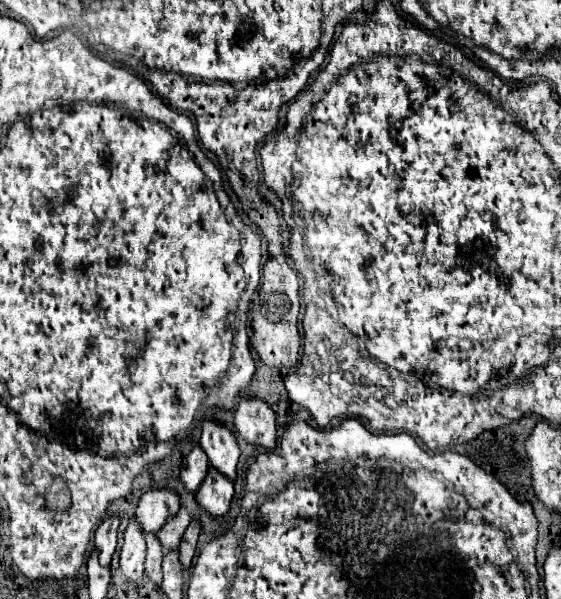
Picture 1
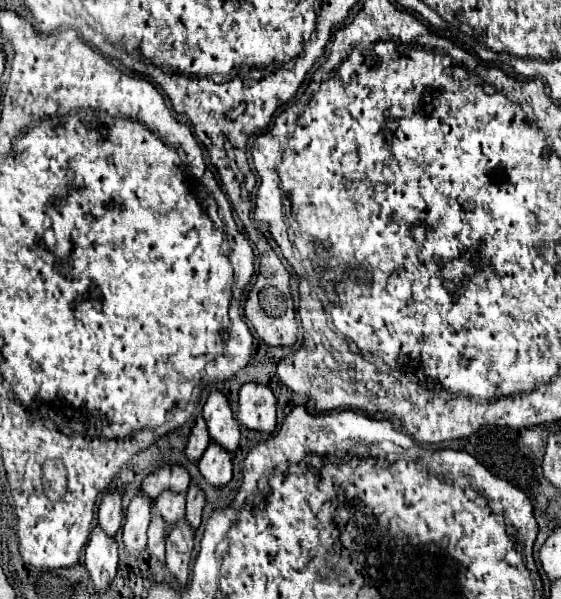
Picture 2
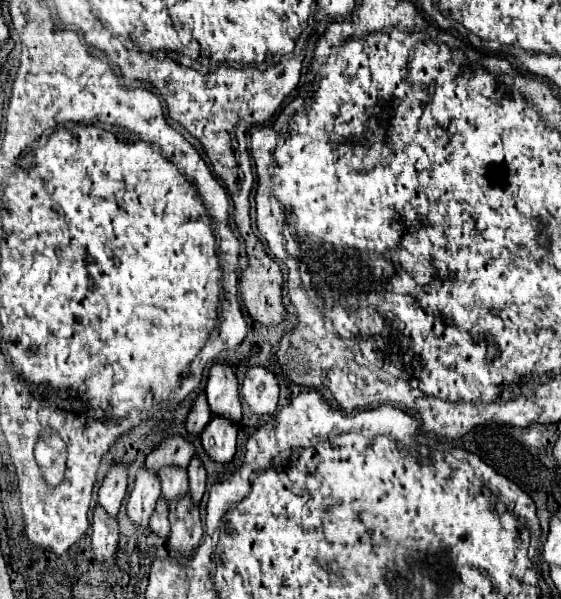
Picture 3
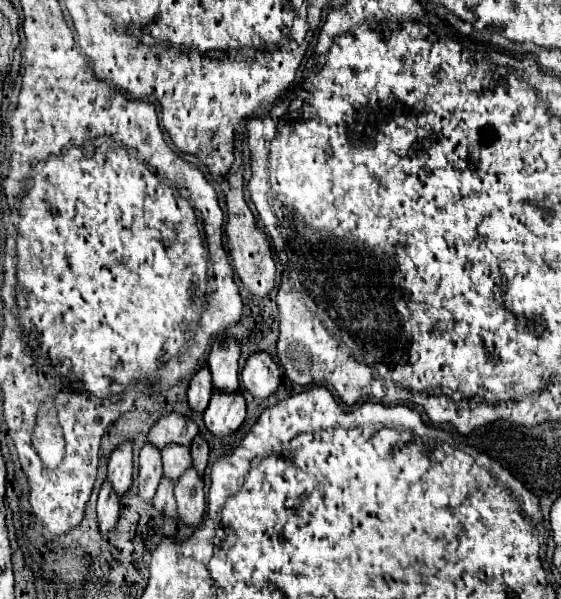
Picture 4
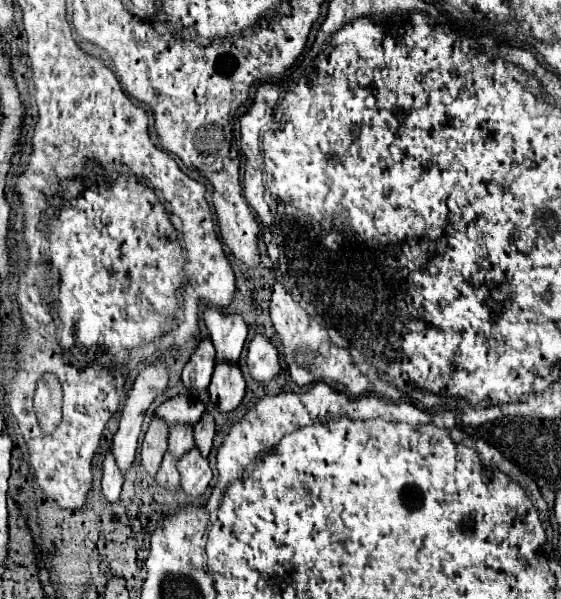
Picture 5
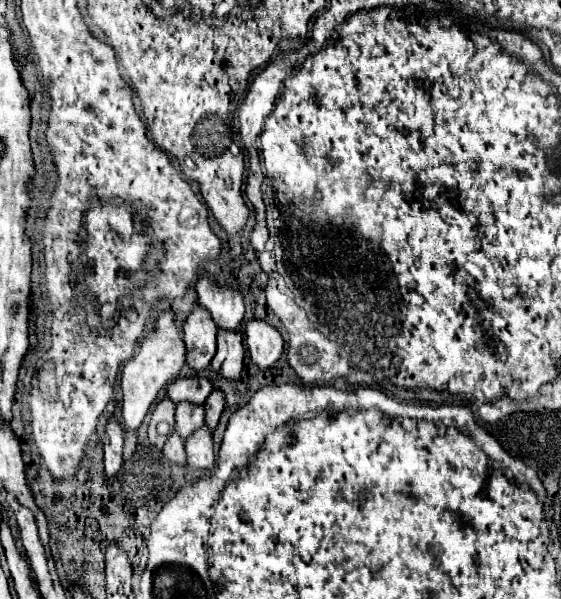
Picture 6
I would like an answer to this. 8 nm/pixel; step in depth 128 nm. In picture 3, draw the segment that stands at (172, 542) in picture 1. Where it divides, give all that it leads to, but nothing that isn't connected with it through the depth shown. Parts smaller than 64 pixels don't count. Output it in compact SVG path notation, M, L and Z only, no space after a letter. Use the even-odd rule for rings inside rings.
M164 468L160 472L160 484L162 484L162 498L168 504L188 494L188 476L186 470L182 468Z

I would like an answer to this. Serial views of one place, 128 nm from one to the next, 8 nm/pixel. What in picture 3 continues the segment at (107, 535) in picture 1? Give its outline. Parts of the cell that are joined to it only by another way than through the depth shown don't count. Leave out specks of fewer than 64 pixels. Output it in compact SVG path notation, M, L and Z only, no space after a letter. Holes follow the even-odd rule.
M112 466L108 476L104 478L100 490L98 490L98 504L112 518L118 516L118 510L120 510L122 500L126 496L126 484L128 484L126 468L124 466Z

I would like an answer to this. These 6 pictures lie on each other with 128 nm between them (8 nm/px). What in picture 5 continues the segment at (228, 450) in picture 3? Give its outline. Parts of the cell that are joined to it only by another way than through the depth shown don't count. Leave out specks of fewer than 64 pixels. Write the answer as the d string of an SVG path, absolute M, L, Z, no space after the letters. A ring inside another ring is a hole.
M216 364L210 382L210 402L224 414L234 412L244 400L244 378L238 366Z

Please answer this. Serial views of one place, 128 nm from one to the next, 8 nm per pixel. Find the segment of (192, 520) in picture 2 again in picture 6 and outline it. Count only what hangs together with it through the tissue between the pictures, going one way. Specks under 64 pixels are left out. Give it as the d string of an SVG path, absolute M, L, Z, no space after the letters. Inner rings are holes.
M212 392L208 396L208 400L204 402L204 410L206 410L206 428L208 430L214 430L218 420L220 420L220 414L222 414L222 408L224 408L224 396L222 392Z

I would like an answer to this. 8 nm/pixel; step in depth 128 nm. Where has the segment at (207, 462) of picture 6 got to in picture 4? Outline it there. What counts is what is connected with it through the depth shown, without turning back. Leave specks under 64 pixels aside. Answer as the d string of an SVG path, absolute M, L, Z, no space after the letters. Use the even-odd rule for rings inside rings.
M188 468L174 486L178 504L178 526L198 526L204 516L204 482L194 468Z

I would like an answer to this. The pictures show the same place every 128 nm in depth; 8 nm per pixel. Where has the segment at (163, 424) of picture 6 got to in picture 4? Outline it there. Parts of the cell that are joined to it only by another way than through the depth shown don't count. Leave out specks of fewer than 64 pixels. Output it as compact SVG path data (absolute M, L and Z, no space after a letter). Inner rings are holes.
M146 444L140 450L140 460L138 460L138 492L144 502L150 502L156 494L156 488L162 478L162 460L160 460L160 450L156 450L152 444Z

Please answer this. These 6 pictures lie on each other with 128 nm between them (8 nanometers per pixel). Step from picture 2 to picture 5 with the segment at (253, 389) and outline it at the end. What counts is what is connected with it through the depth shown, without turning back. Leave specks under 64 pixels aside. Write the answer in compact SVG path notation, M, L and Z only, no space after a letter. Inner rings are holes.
M256 336L248 348L248 370L256 382L268 382L280 372L278 350L264 336Z

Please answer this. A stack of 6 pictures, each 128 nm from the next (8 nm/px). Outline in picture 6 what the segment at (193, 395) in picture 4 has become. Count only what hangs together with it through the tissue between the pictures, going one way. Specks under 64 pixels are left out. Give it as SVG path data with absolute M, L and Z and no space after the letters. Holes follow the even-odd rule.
M196 306L184 324L184 344L186 344L186 366L196 374L202 374L216 352L216 324L210 314Z

